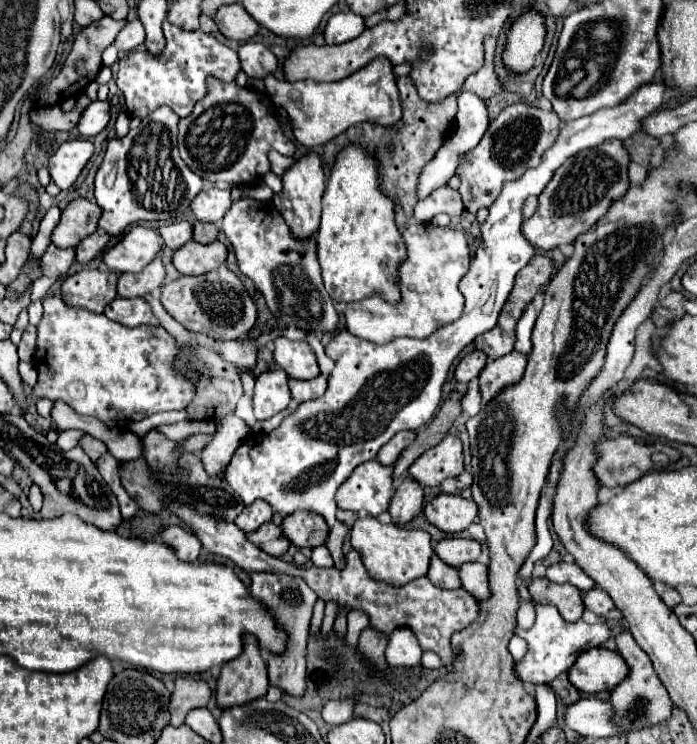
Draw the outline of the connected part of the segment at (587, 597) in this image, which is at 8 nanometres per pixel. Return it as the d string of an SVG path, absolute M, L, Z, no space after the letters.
M602 588L586 590L582 600L584 600L584 606L600 618L606 618L606 620L620 620L622 618L622 612L616 608L616 604L608 596L608 592L604 592Z

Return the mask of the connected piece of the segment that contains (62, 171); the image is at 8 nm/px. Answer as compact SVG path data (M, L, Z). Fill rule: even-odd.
M68 140L50 156L50 176L60 190L68 190L94 154L94 144L88 140Z

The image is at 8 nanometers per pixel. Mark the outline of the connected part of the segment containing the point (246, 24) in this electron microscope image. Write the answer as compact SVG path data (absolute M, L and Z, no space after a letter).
M228 4L228 6L220 6L220 10L214 16L214 22L218 26L218 30L236 42L246 42L250 40L256 32L258 32L258 24L250 20L252 16L248 16L248 12L244 12L242 4Z

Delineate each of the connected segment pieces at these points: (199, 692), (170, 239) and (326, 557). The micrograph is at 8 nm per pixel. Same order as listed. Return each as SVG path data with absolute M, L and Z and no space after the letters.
M178 676L176 680L176 688L172 692L172 698L170 698L170 724L172 726L180 726L184 724L184 718L186 714L192 710L192 708L200 708L200 706L206 706L208 700L212 696L212 690L206 682L198 682L194 678L186 678L186 676Z
M188 220L174 222L174 224L168 224L168 226L162 226L160 234L162 234L164 244L170 246L172 250L176 250L182 244L186 244L186 242L192 240L192 224Z
M318 546L318 548L314 548L310 560L312 560L314 566L322 566L322 568L332 568L332 566L334 566L332 556L330 556L330 552L328 552L326 546Z

